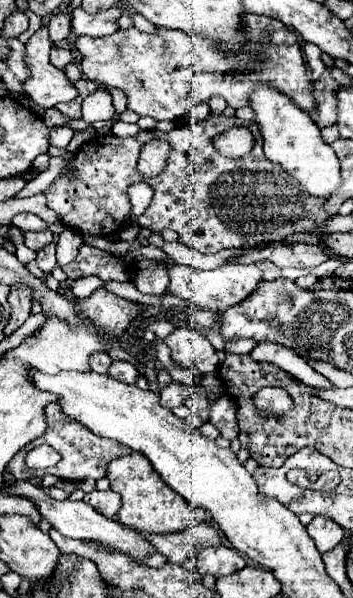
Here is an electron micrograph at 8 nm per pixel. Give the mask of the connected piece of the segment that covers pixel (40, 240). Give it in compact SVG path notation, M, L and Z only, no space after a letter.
M41 230L41 232L23 232L25 234L25 246L31 250L41 250L47 244L53 242L53 234L49 230Z

